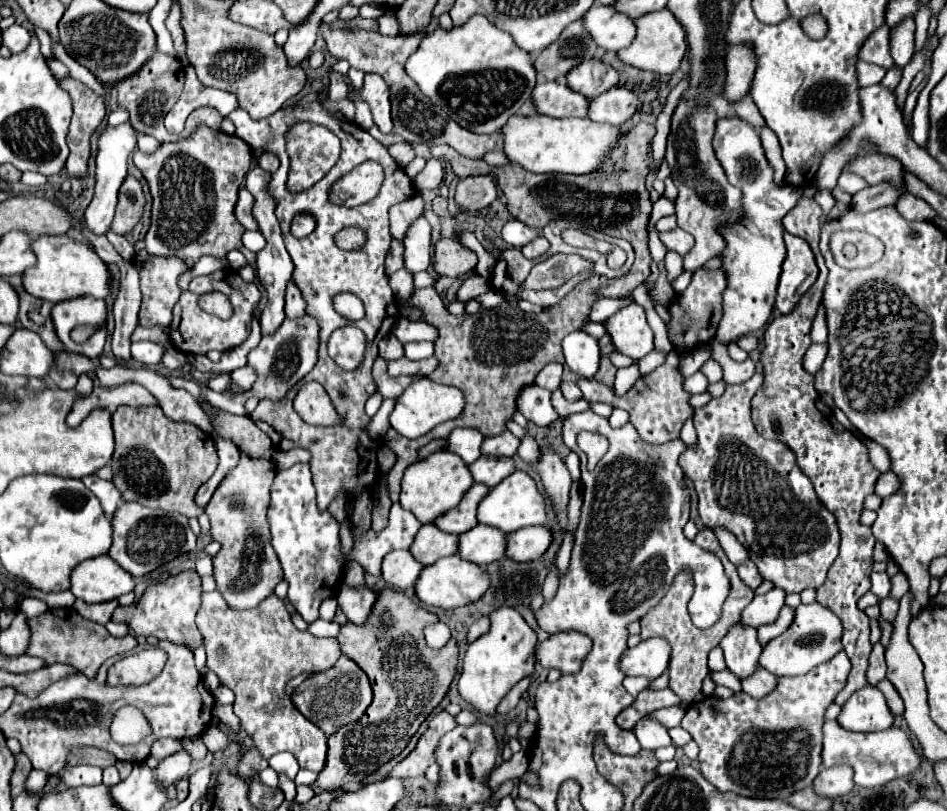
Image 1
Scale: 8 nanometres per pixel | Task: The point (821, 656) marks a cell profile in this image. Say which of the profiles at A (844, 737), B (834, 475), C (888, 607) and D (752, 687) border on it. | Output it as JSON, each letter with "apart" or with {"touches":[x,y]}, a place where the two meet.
{"A":"apart","B":{"touches":[837,617]},"C":"apart","D":{"touches":[769,672]}}

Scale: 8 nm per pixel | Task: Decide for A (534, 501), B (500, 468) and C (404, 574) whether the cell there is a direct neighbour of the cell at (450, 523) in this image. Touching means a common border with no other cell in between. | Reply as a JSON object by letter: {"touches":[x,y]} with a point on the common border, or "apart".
{"A":{"touches":[478,505]},"B":{"touches":[483,484]},"C":"apart"}

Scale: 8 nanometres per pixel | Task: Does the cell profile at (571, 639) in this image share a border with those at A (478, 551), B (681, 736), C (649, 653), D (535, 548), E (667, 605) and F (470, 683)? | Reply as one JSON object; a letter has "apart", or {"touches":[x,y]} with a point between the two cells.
{"A":"apart","B":"apart","C":"apart","D":"apart","E":"apart","F":{"touches":[535,653]}}

